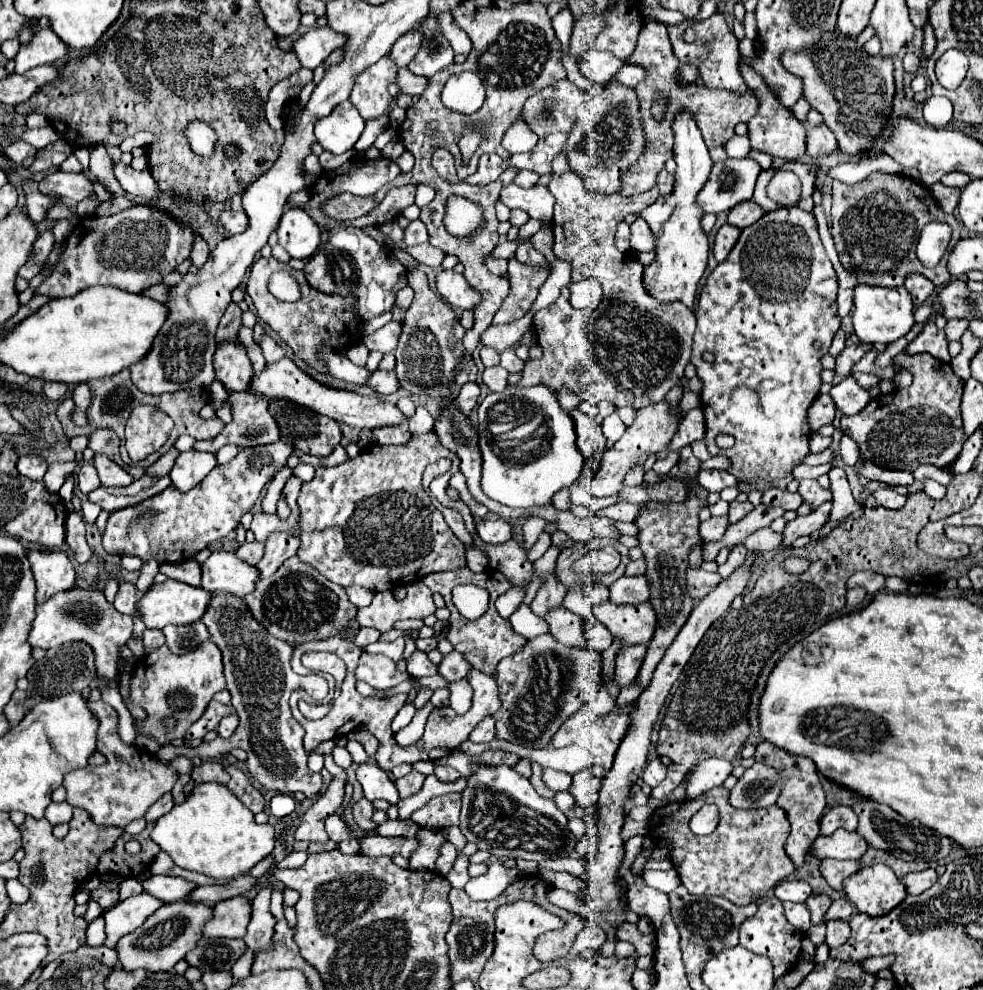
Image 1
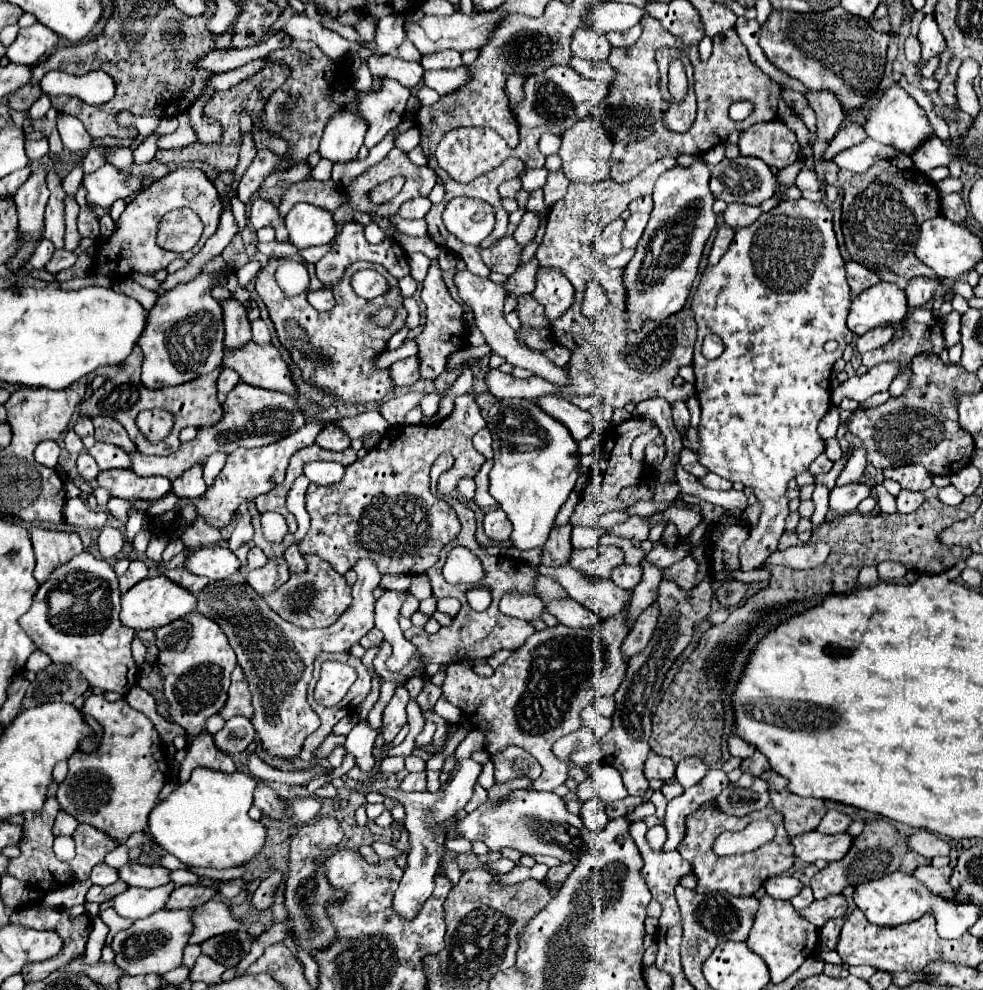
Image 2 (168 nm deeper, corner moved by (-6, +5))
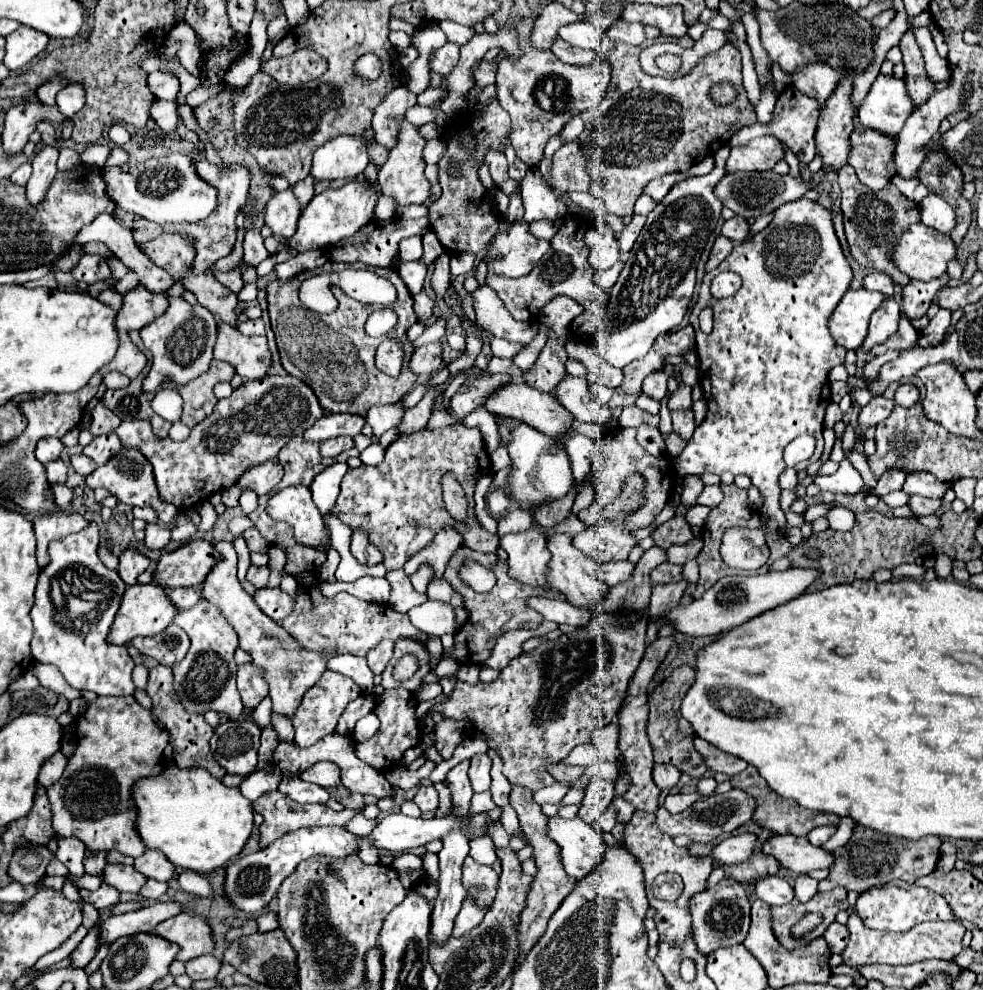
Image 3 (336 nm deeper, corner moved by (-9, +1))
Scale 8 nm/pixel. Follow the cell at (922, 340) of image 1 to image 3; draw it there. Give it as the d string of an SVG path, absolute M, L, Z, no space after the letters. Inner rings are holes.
M907 316L899 318L899 328L893 336L889 336L883 344L873 346L873 354L885 354L889 350L903 350L903 348L913 348L917 340L917 330L911 326Z

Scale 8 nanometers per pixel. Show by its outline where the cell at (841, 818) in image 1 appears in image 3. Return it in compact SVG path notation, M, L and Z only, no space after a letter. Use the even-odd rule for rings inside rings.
M817 826L817 828L813 828L813 830L807 834L807 840L809 840L811 844L815 844L815 846L821 846L821 844L825 844L825 842L831 838L833 832L835 832L833 826Z

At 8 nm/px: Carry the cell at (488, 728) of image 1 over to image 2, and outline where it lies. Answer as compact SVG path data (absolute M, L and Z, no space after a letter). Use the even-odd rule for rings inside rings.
M470 730L466 740L456 748L456 758L470 758L472 752L476 750L484 750L484 744L486 744L486 732L484 730Z

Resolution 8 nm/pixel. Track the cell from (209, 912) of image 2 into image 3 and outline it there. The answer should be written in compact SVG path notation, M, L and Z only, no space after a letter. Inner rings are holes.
M181 912L173 918L163 920L161 924L157 924L153 934L177 944L177 960L181 962L187 962L201 954L209 954L213 950L213 940L209 936L209 926L205 918L191 912Z

